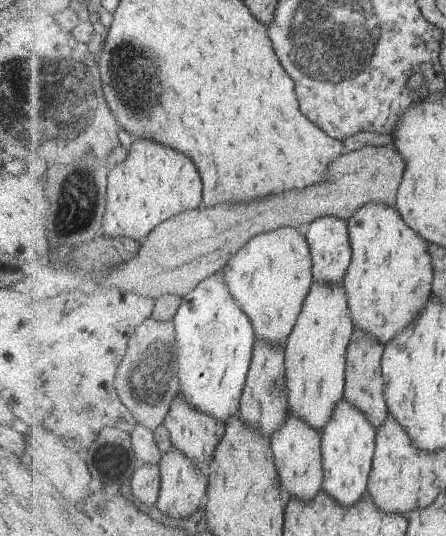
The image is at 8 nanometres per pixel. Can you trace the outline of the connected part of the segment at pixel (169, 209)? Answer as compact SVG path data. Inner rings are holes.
M133 138L126 158L108 175L105 237L131 237L141 243L161 222L203 206L201 175L197 165L181 151L165 147L153 138Z

